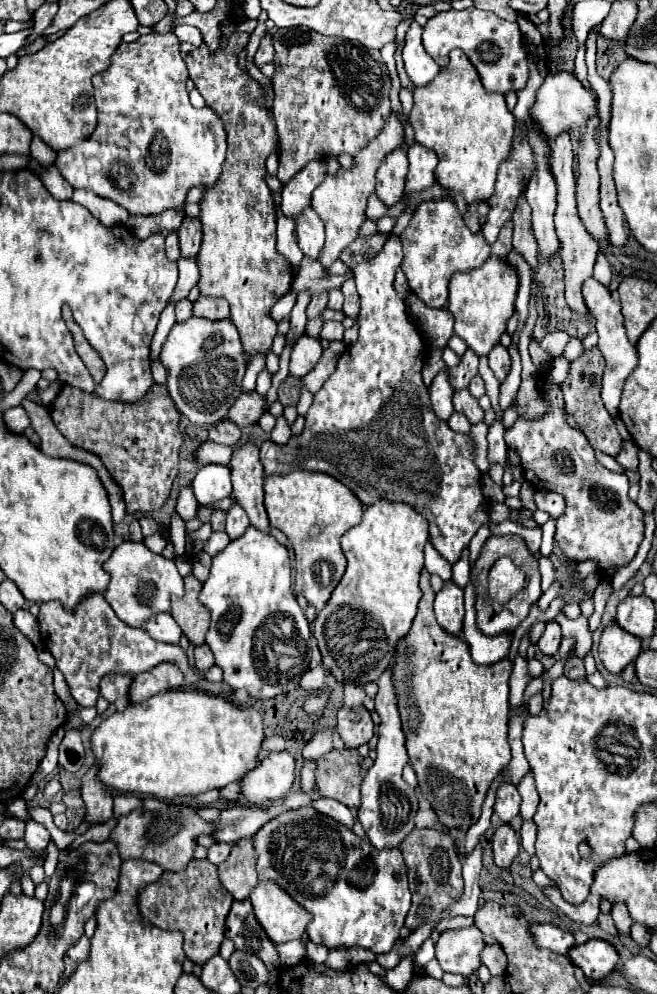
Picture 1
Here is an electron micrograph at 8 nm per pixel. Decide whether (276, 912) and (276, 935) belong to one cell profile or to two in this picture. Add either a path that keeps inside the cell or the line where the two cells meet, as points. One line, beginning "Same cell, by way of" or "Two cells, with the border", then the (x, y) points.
Same cell, by way of (270, 929)

